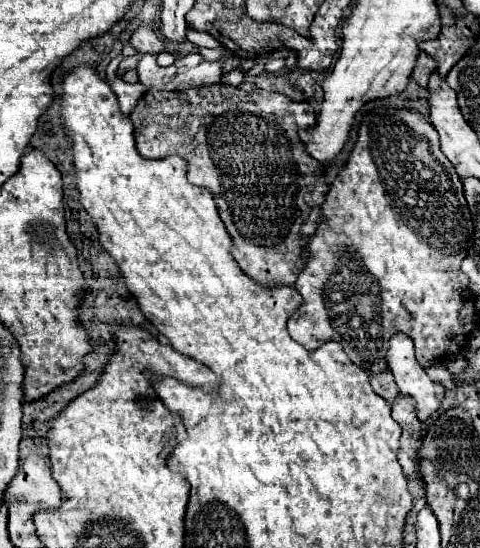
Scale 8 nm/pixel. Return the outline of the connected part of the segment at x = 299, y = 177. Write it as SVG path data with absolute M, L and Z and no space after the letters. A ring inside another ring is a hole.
M209 85L173 93L149 89L129 117L135 125L135 141L141 157L165 159L169 155L181 155L189 163L195 185L209 189L213 197L229 197L229 201L217 201L217 209L233 241L231 255L241 271L265 287L293 287L297 283L295 269L301 273L307 259L307 243L321 221L321 203L325 203L327 191L325 177L317 175L317 161L305 151L299 139L299 129L315 125L313 107L281 93L245 93L241 87Z

